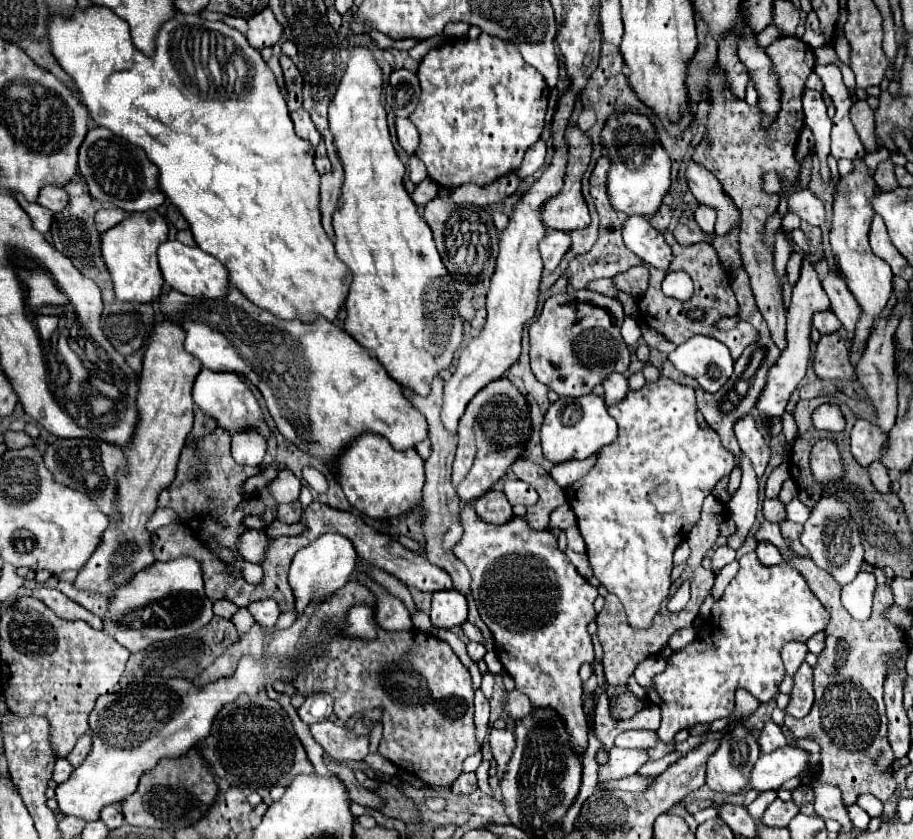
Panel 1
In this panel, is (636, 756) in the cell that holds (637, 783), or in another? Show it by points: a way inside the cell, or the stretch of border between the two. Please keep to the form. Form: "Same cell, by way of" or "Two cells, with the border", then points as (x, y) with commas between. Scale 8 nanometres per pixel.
Two cells, with the border (598, 783), (603, 783), (609, 780), (618, 780), (620, 779), (620, 777), (632, 776), (633, 774), (638, 773)

